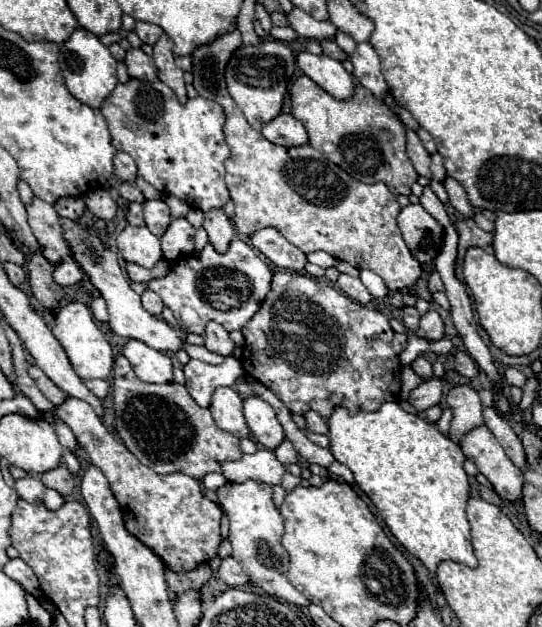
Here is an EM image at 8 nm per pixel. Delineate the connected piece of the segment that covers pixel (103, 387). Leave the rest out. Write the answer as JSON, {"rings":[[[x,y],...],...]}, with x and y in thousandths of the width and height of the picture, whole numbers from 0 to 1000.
{"rings":[[[161,606],[157,609],[161,619],[179,632],[179,635],[194,635],[201,625],[201,609],[197,606]]]}

